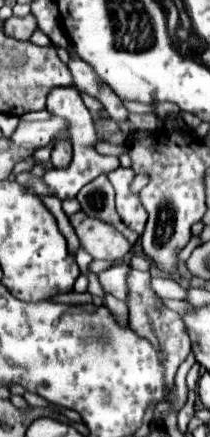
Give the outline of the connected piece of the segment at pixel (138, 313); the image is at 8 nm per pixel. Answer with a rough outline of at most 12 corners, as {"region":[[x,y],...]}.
{"region":[[129,268],[129,326],[167,368],[167,388],[191,344],[181,316]]}

